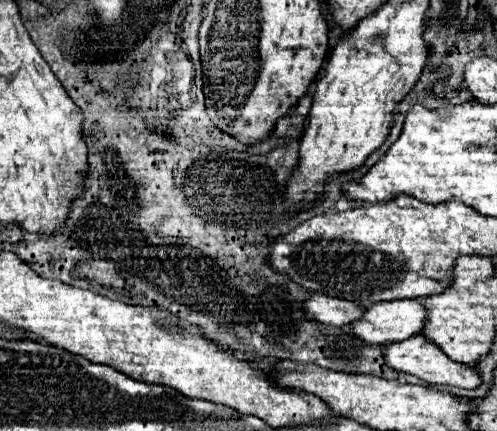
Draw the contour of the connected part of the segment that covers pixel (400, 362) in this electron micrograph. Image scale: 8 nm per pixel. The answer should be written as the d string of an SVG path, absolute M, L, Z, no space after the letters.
M420 334L408 338L408 340L392 342L392 344L384 346L384 356L386 356L386 364L390 368L394 368L398 372L406 372L406 374L418 376L418 378L422 378L424 382L430 382L430 384L458 386L458 388L476 388L480 384L480 376L478 376L478 372L476 372L474 366L452 362L438 346L434 346L432 342L428 342Z

